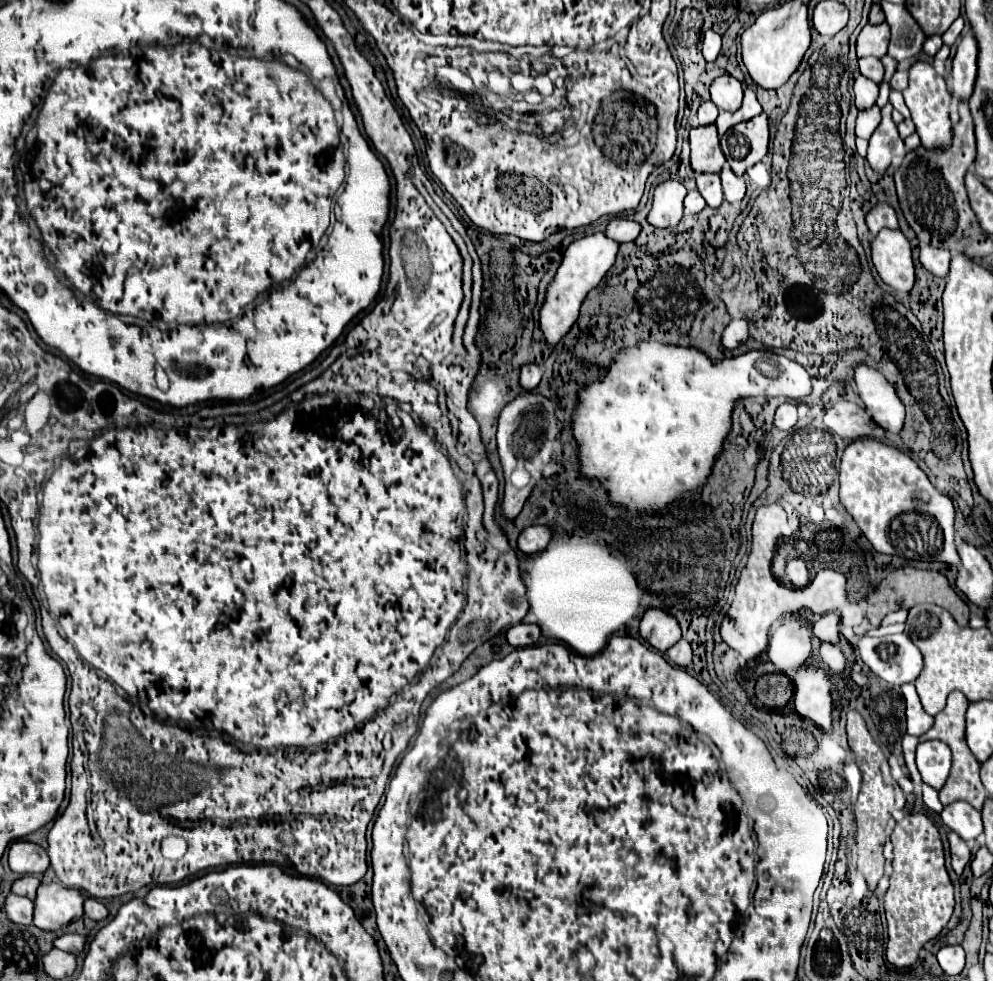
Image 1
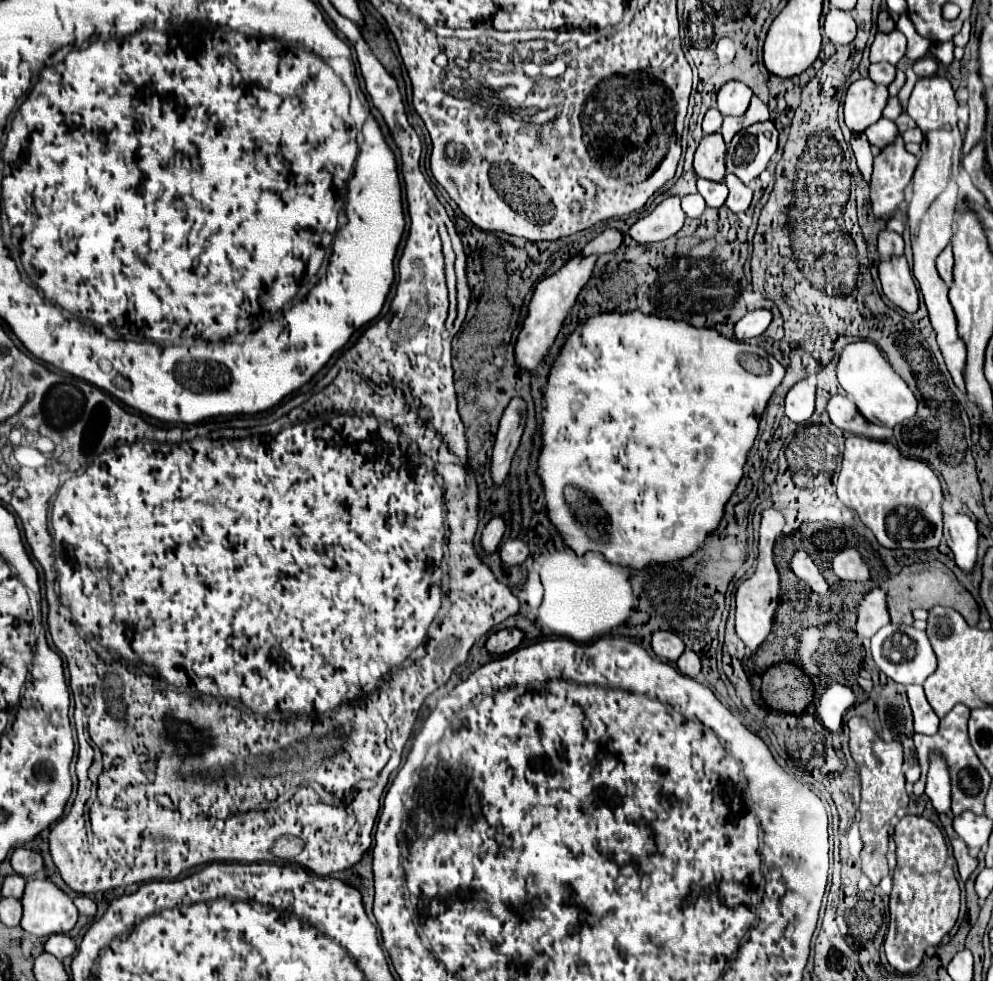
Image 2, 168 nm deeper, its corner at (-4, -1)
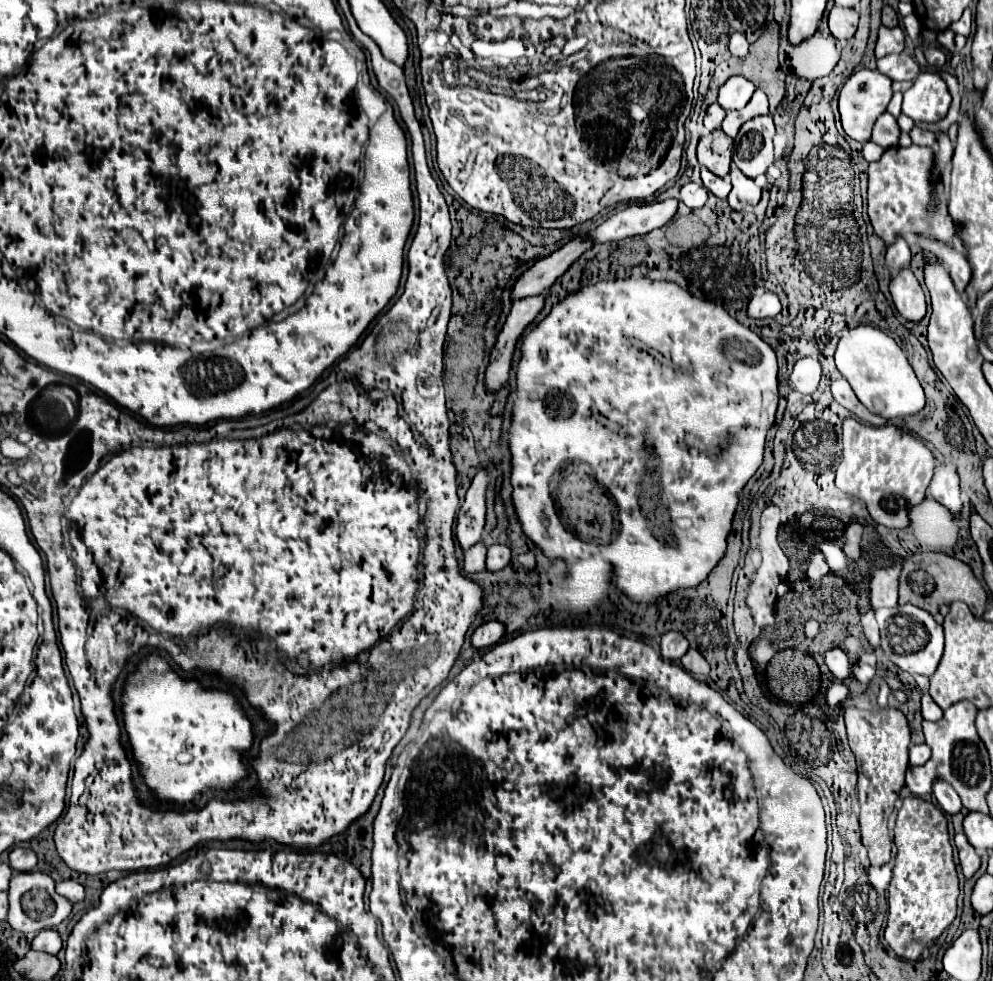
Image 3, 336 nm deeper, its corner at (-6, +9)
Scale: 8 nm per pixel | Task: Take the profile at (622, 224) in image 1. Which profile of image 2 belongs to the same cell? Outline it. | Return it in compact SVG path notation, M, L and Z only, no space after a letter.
M604 230L594 240L590 240L580 250L580 254L582 256L600 256L600 254L606 254L606 252L614 252L620 244L622 244L622 234L618 230Z

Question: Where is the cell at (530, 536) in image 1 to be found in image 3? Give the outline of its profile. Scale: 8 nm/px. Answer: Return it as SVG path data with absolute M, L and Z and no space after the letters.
M494 544L488 548L488 558L486 558L486 568L496 572L504 566L508 566L512 558L512 548L508 544Z

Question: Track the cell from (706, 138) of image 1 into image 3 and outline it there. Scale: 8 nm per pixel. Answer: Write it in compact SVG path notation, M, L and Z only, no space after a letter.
M720 128L708 136L702 136L698 142L698 162L716 176L724 178L732 162L732 138L726 136Z

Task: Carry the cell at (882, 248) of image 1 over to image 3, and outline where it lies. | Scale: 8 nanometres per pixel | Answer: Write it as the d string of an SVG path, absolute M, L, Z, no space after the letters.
M902 268L890 280L890 294L896 310L912 322L918 322L926 314L926 298L910 268Z

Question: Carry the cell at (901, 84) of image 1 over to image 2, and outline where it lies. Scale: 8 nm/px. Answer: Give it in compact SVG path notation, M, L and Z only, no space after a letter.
M920 58L914 62L914 72L922 78L922 76L934 76L938 70L938 62L932 58Z

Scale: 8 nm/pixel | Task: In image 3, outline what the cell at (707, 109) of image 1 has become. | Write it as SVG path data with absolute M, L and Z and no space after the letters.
M718 102L710 104L706 110L706 115L704 116L704 126L706 126L708 130L720 128L725 114L725 110L720 106L720 104L718 104Z

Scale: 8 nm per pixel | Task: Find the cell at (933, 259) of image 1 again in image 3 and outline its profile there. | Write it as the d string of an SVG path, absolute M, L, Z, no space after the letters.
M924 238L922 242L924 242L922 244L924 248L928 248L930 252L934 252L946 264L956 290L962 294L964 286L970 280L970 264L968 264L964 252L956 244L942 242L942 240L936 240L936 238Z

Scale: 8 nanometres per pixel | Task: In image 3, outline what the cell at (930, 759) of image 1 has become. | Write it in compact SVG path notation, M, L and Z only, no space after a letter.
M942 778L934 780L934 784L932 784L932 794L934 794L934 798L938 800L940 808L942 808L944 812L948 812L948 814L956 814L956 812L962 808L960 796L956 794L956 790L954 790L948 782L944 782Z

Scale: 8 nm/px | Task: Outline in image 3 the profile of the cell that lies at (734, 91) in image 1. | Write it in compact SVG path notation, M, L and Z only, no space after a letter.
M732 76L722 84L718 102L724 110L740 110L750 102L754 90L756 86L744 76Z

